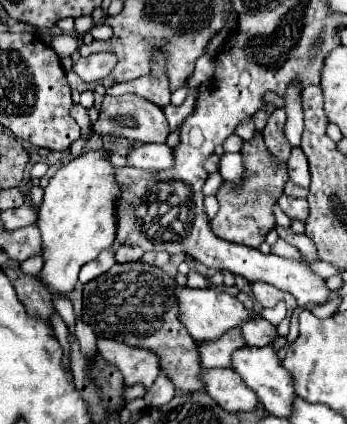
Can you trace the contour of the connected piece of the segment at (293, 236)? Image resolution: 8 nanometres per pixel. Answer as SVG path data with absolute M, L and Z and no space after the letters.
M275 227L275 229L277 229L277 233L279 233L279 237L285 239L287 243L291 243L293 247L297 247L297 249L301 251L301 255L303 255L307 261L317 259L315 243L313 243L307 235L297 235L297 233L293 233L291 229L283 229L283 227Z

